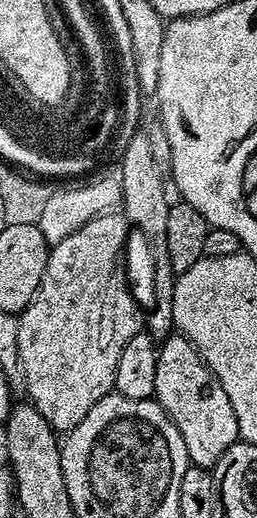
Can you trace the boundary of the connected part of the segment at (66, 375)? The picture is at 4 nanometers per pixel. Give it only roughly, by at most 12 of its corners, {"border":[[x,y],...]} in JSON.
{"border":[[109,211],[50,249],[17,318],[29,404],[62,435],[144,325]]}

